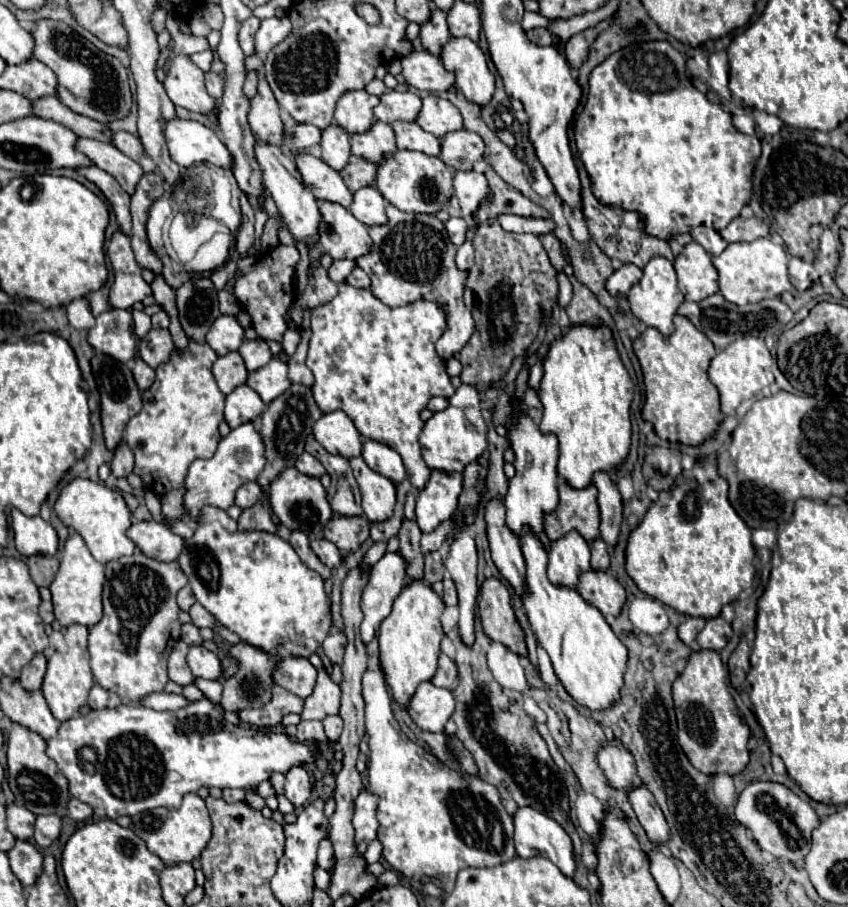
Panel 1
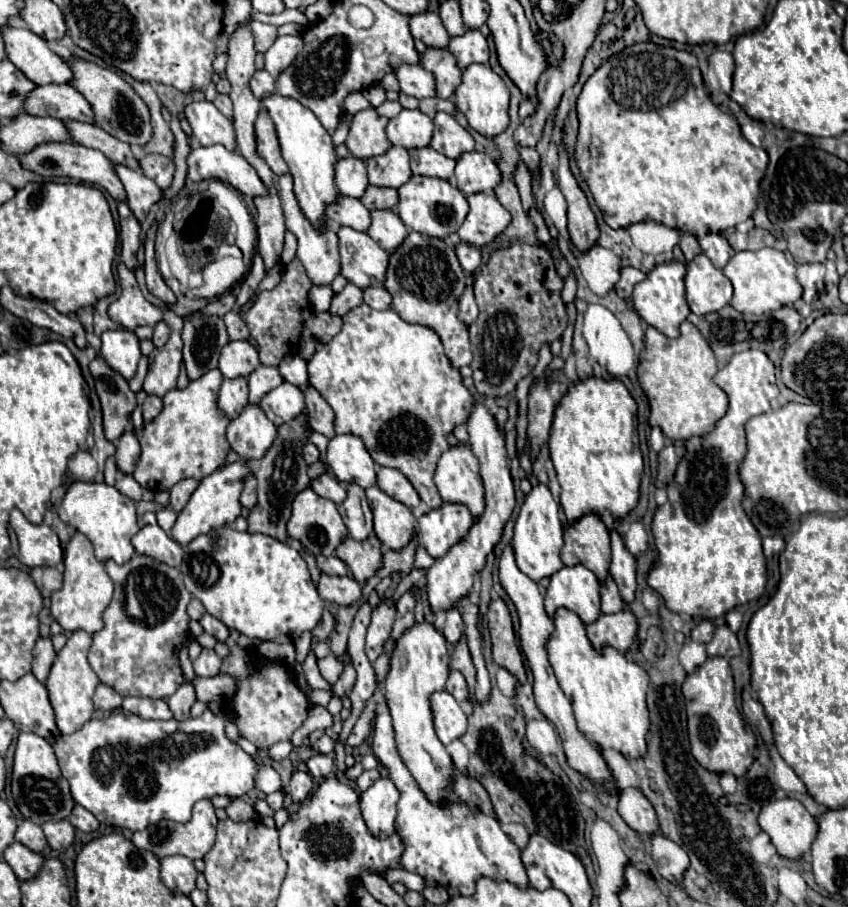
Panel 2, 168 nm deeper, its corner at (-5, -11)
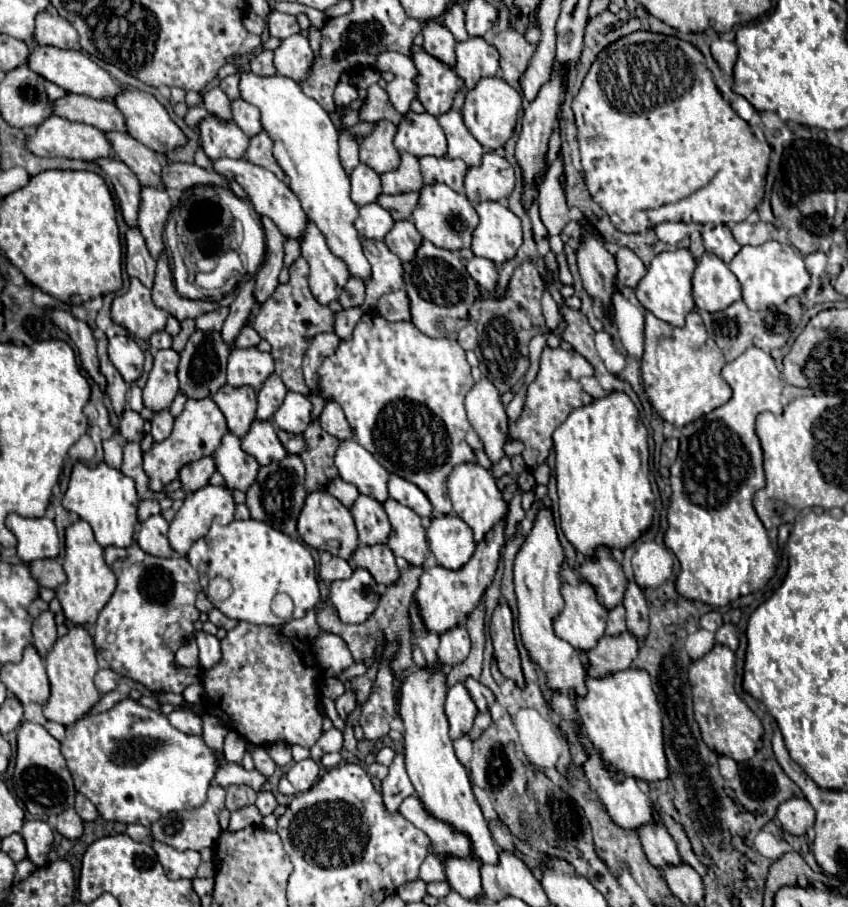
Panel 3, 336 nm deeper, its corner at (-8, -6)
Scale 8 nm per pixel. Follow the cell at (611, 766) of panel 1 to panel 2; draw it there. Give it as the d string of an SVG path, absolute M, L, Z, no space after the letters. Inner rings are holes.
M634 787L620 789L618 813L634 831L642 835L652 835L658 831L658 819L654 807L640 789Z

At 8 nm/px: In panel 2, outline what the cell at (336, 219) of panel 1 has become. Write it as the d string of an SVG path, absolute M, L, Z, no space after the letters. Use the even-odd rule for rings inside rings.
M340 227L340 273L358 285L382 285L388 267L388 253L366 233L352 227Z

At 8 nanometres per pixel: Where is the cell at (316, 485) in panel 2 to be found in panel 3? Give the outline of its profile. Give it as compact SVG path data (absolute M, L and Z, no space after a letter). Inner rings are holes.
M335 478L335 480L327 486L327 492L333 494L345 508L351 508L353 502L357 500L357 496L359 496L359 490L357 490L353 484L343 482L341 478Z

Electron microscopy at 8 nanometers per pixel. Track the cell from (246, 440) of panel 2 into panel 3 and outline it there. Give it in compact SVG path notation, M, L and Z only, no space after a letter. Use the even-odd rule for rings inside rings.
M255 420L255 424L251 424L251 430L247 432L247 436L241 438L241 444L243 444L243 450L247 454L251 454L261 466L279 462L287 456L287 450L279 444L277 432L271 422Z

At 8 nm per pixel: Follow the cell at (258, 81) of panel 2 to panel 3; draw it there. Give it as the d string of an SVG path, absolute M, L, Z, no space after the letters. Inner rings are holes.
M261 50L259 54L253 56L251 60L251 72L259 76L275 76L275 64L273 64L273 52L271 50Z

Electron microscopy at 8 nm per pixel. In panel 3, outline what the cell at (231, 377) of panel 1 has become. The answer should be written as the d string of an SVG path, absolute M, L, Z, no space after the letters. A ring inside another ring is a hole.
M225 384L215 396L213 402L223 412L227 426L233 434L245 436L255 422L257 412L257 394L253 388L231 388Z

